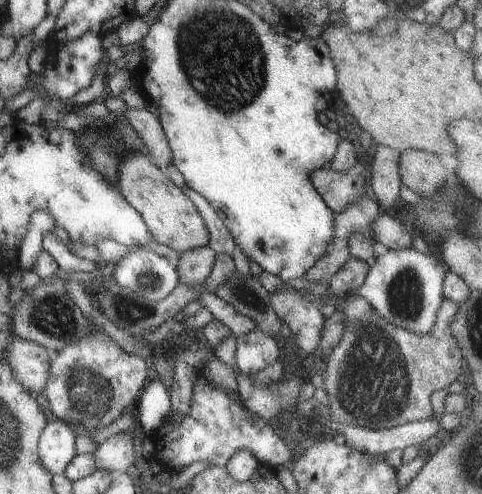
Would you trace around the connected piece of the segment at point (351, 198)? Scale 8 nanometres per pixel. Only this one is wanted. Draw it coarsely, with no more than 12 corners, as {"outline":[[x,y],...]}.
{"outline":[[359,162],[345,172],[317,168],[311,182],[340,212],[365,194]]}

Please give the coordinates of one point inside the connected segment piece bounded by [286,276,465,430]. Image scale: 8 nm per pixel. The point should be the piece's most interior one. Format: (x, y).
(377, 376)

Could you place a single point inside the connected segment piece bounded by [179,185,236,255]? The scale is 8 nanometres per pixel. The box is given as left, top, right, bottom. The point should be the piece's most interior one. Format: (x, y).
(219, 240)

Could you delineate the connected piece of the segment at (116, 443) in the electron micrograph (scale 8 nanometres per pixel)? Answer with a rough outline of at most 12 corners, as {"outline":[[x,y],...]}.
{"outline":[[128,431],[96,445],[94,464],[105,472],[126,472],[136,444]]}

